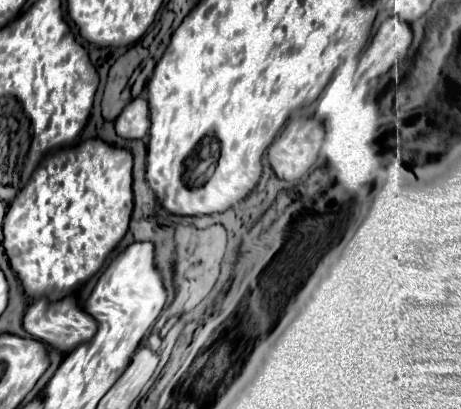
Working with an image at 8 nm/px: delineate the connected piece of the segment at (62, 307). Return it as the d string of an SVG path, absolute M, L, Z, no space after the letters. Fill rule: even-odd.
M66 295L58 301L36 299L34 303L30 303L24 315L24 329L30 337L56 347L62 353L70 353L74 347L78 347L78 343L84 343L86 339L90 339L90 335L94 335L96 323L94 319L90 319L90 315L86 315L86 311L80 309L74 295Z

